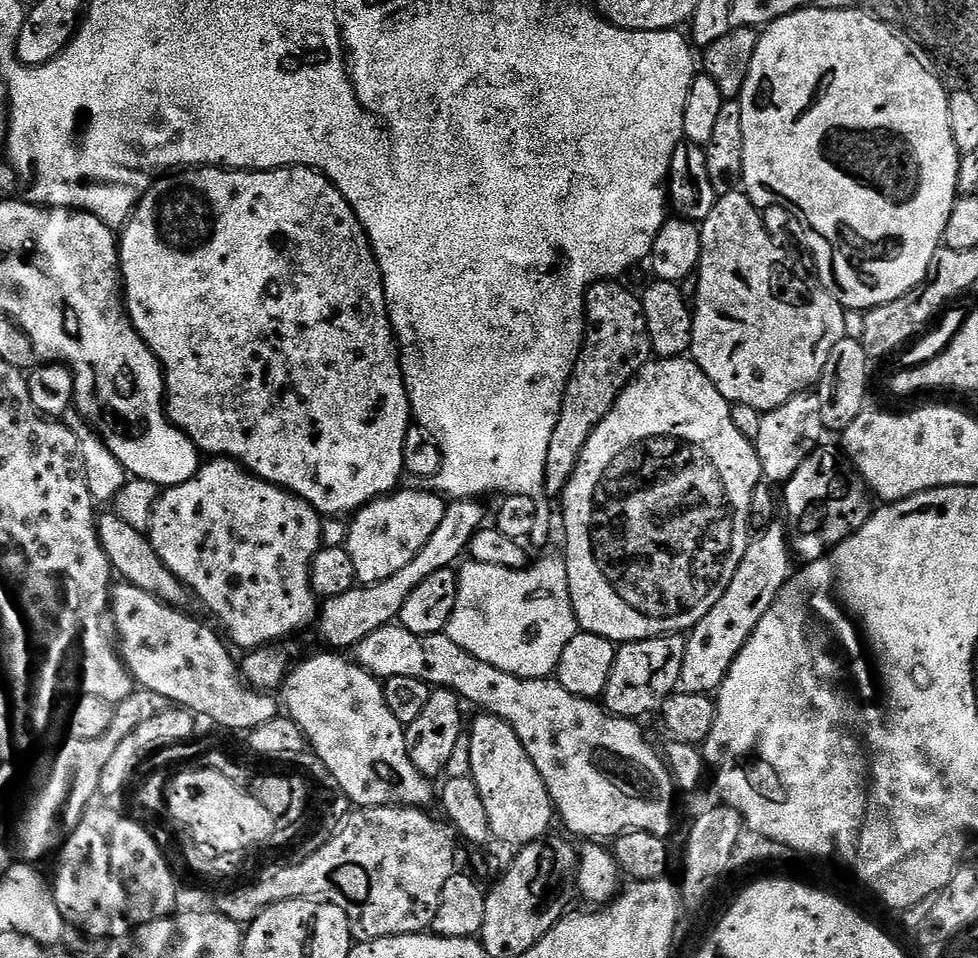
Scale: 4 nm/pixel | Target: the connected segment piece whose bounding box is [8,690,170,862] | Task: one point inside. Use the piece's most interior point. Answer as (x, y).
(50, 811)

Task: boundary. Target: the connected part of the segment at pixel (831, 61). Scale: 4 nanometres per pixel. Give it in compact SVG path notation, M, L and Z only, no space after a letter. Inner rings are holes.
M809 6L773 20L760 32L758 50L754 50L754 62L750 62L750 74L740 95L742 106L742 146L744 157L743 191L761 210L777 204L785 208L804 227L804 240L812 251L816 263L818 283L845 308L867 310L886 302L902 298L911 288L916 288L928 277L928 267L934 254L942 246L946 222L950 222L952 208L956 205L959 189L959 168L962 153L956 149L954 134L950 130L950 95L945 81L897 33L887 28L866 11L855 6L849 8L815 8Z

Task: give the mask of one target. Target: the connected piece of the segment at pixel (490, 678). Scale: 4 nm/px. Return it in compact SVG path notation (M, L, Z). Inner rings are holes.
M399 622L387 624L382 630L374 630L370 638L362 638L362 642L354 649L354 660L381 681L399 676L422 678L422 682L432 685L433 689L448 688L461 701L468 703L469 700L485 713L505 720L524 744L524 749L547 786L559 819L561 816L572 833L584 836L582 838L586 840L611 839L626 831L652 833L664 839L671 837L674 798L678 792L667 763L661 753L659 756L648 745L636 720L612 716L596 700L570 694L570 690L563 688L555 678L523 680L514 674L506 674L498 670L498 666L490 666L490 662L482 662L482 658L474 658L474 654L462 650L462 646L458 646L458 642L451 640L444 632L419 636L410 634L410 630L403 628Z

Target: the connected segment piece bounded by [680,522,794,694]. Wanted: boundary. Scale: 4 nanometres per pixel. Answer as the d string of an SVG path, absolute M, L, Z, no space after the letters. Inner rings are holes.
M783 523L772 524L749 539L746 554L742 554L742 562L738 562L738 570L734 570L734 578L730 578L730 586L726 586L726 594L718 598L714 610L687 633L686 658L680 675L683 691L712 694L719 689L734 658L738 658L742 646L746 646L750 634L754 634L754 626L762 622L762 614L770 610L784 583L793 575L792 560L790 532Z

